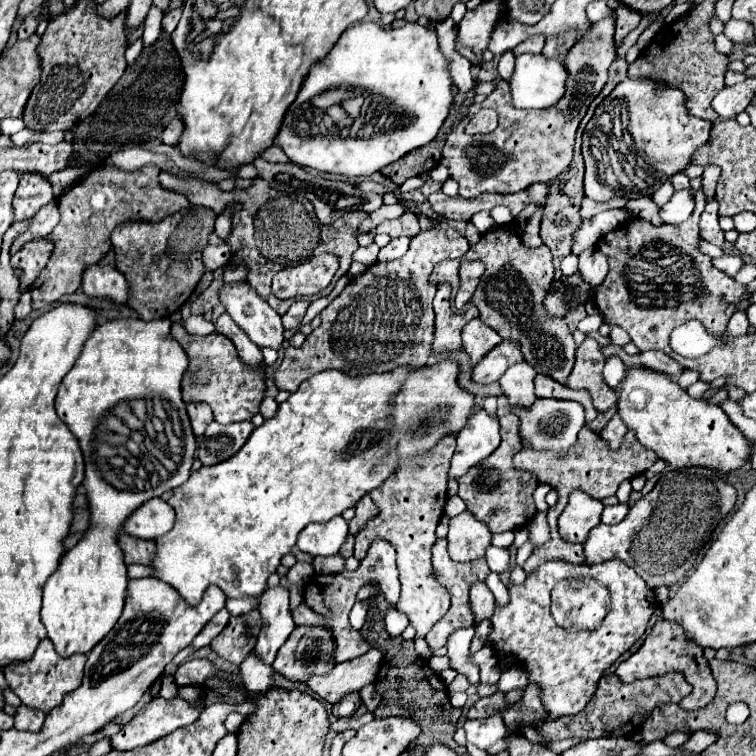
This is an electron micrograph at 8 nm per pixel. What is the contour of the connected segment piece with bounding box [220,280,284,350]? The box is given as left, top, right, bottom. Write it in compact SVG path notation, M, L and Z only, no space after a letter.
M246 280L224 284L220 290L220 302L230 318L248 334L256 346L270 346L274 350L282 348L284 326L280 314L274 312Z

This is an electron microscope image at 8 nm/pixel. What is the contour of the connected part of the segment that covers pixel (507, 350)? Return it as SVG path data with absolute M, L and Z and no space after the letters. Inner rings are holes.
M504 340L502 344L498 344L494 350L490 350L472 370L472 380L478 384L492 384L496 382L508 366L522 362L522 352L520 346L514 342Z

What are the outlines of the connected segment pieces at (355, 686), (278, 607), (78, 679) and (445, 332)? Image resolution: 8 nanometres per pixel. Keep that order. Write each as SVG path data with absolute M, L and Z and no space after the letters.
M372 650L350 662L336 664L334 670L324 676L312 676L312 680L308 680L306 686L322 700L336 704L344 694L358 692L366 684L370 684L376 678L380 662L380 650Z
M282 586L268 588L260 596L258 610L262 616L262 630L252 654L258 656L264 664L272 664L278 648L286 642L296 626L288 608L288 590Z
M46 638L36 648L32 660L22 662L22 664L10 664L4 670L4 674L6 674L6 682L8 682L10 690L22 700L22 704L48 714L50 710L54 710L62 704L62 700L68 692L72 692L72 690L76 690L76 686L80 686L84 677L85 663L86 656L84 654L74 654L70 658L60 658L54 652L52 642Z
M440 284L436 298L434 298L434 314L436 314L436 324L434 324L434 344L432 344L432 354L440 352L456 352L462 348L462 328L478 316L476 308L470 306L464 314L454 314L450 306L450 286Z

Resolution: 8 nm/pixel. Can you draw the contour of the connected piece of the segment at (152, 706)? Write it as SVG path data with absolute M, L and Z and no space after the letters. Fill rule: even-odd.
M156 698L156 700L150 700L148 706L136 714L136 718L132 718L126 726L122 726L122 730L110 738L112 742L112 748L114 750L120 750L120 752L128 752L132 748L140 748L140 746L146 746L158 738L164 738L168 736L170 732L178 730L178 728L184 728L192 722L196 722L198 714L202 712L204 708L204 700L198 704L198 706L190 706L186 700L182 698L174 698L174 700L164 700L164 698Z

